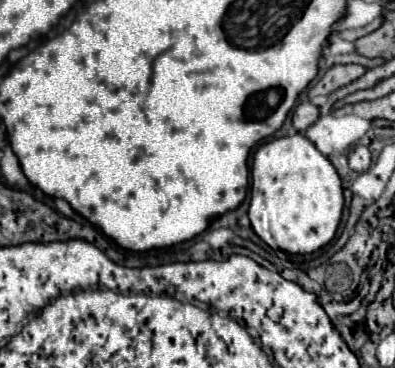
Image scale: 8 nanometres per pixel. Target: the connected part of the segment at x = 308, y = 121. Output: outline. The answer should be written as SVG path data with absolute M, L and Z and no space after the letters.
M301 102L298 104L293 112L293 126L299 132L305 132L317 118L319 118L319 108L313 106L311 102Z

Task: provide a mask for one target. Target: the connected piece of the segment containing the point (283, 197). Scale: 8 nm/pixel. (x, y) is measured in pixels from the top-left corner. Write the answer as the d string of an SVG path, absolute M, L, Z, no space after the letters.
M303 134L269 140L261 144L253 154L250 173L253 182L250 187L248 217L255 234L267 245L288 254L311 254L333 240L343 212L343 188L337 170L333 168L329 158L315 148L313 142L309 142Z

